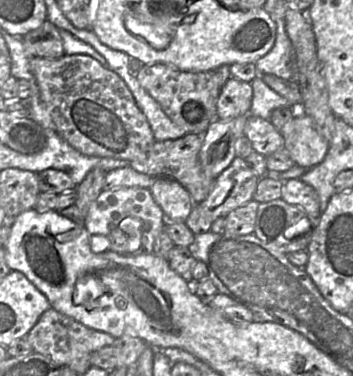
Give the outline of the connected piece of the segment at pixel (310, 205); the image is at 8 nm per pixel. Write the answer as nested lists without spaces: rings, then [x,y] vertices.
[[[289,179],[284,182],[281,198],[305,211],[312,221],[313,229],[315,228],[322,213],[318,194],[312,186],[301,179]]]

